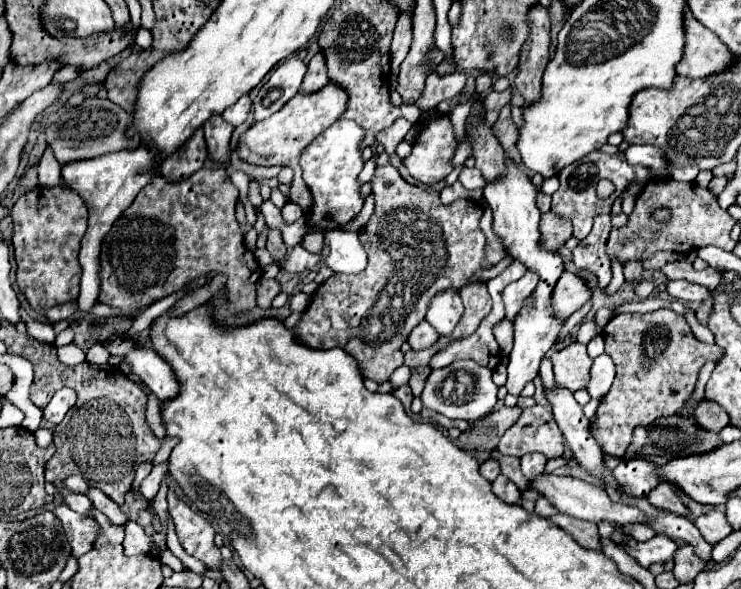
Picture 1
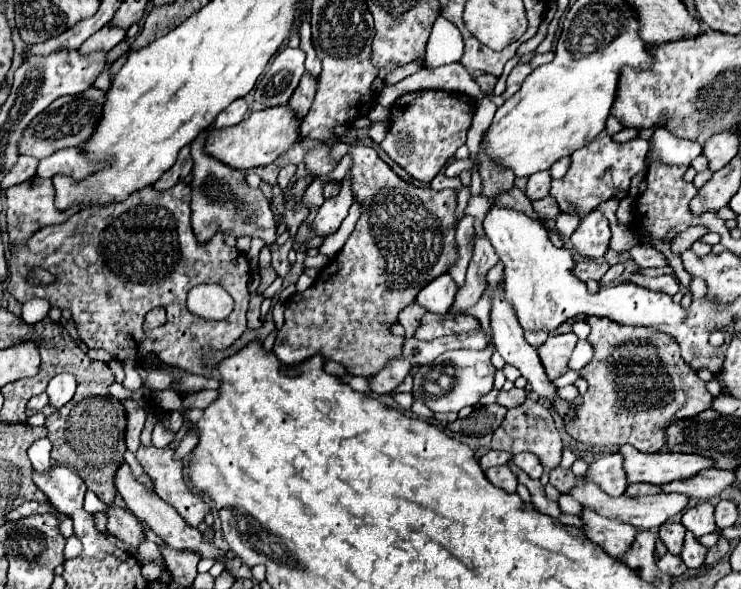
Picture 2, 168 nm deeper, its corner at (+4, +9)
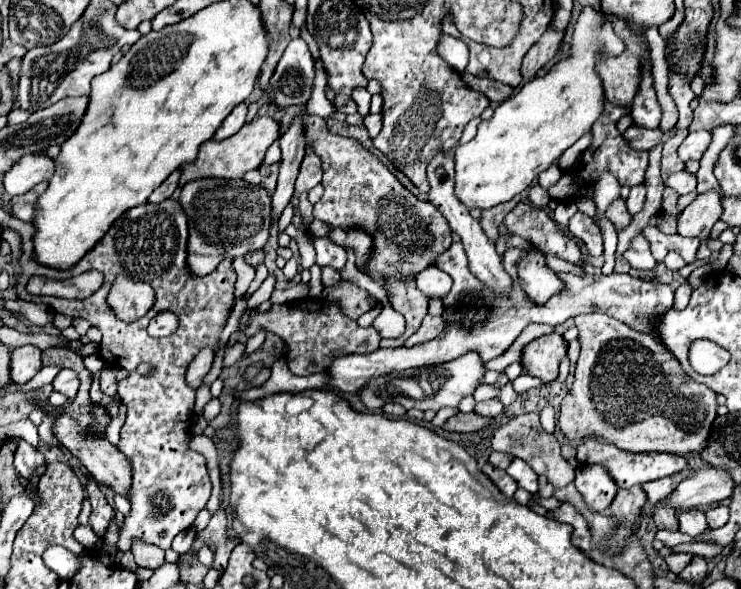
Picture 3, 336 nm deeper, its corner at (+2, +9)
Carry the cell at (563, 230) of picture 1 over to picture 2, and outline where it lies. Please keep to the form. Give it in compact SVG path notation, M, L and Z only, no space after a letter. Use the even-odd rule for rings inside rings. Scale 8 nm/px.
M545 196L543 199L533 201L532 206L539 216L547 218L547 220L551 220L551 218L555 218L559 214L559 206L551 196Z

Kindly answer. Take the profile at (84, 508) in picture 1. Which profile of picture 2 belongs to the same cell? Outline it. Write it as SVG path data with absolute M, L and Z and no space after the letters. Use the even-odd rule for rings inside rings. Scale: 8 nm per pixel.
M47 438L35 440L29 446L29 460L33 464L35 470L45 470L45 466L49 466L49 452L51 452L51 442Z

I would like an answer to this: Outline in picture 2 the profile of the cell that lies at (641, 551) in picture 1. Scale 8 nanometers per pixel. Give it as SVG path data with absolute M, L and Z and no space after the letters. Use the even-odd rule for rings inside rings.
M583 508L581 520L583 520L583 534L593 544L603 548L611 558L621 558L621 554L625 554L633 544L637 532L635 526L617 522L613 518L605 518L589 508Z

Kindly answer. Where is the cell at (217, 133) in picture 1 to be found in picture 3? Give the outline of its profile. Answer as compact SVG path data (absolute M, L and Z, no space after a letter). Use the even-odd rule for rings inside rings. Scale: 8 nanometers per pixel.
M201 178L183 186L179 202L189 218L187 268L193 274L209 274L225 256L243 256L251 250L263 248L269 240L271 198L267 190L261 186L253 186L245 180Z

